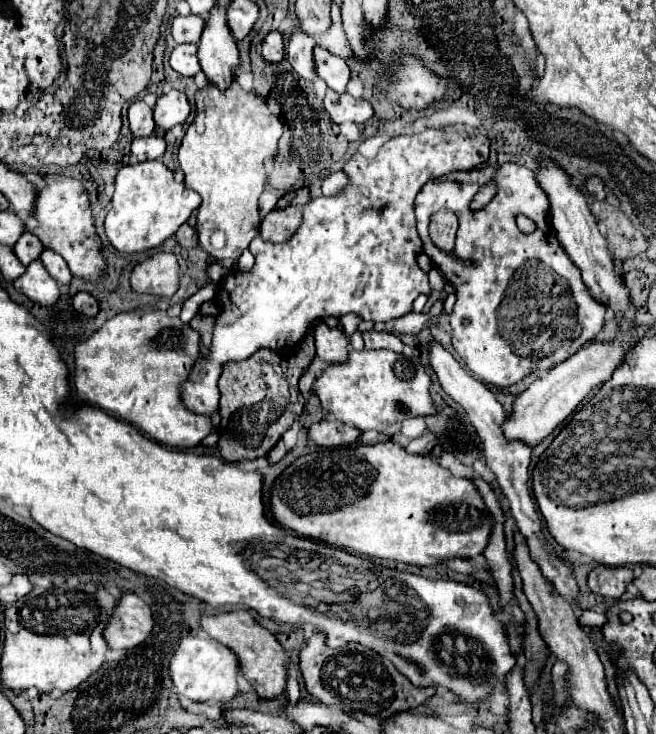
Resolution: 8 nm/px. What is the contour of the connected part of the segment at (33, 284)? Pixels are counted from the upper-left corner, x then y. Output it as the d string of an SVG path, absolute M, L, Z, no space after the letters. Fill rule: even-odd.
M35 259L27 271L15 279L13 287L39 305L53 305L59 299L59 283L49 277L39 259Z

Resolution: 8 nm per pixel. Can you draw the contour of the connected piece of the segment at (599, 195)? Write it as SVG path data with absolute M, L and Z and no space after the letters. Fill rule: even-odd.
M589 177L587 179L587 191L591 191L591 195L601 201L605 199L605 191L603 191L603 181L599 177Z

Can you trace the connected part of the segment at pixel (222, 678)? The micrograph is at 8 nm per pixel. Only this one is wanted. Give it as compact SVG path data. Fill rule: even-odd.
M195 635L181 639L179 647L173 651L169 659L169 675L175 685L175 691L191 701L231 701L239 689L237 689L237 671L239 663L237 657L221 645L219 641L207 637L207 635Z

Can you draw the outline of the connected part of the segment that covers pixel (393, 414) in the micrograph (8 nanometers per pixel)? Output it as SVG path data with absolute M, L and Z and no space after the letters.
M351 349L347 361L331 363L323 375L315 379L313 391L319 397L321 407L345 425L353 425L361 431L375 429L391 437L399 431L403 419L431 415L435 411L429 397L429 385L431 377L423 371L423 367L405 359L401 353Z

